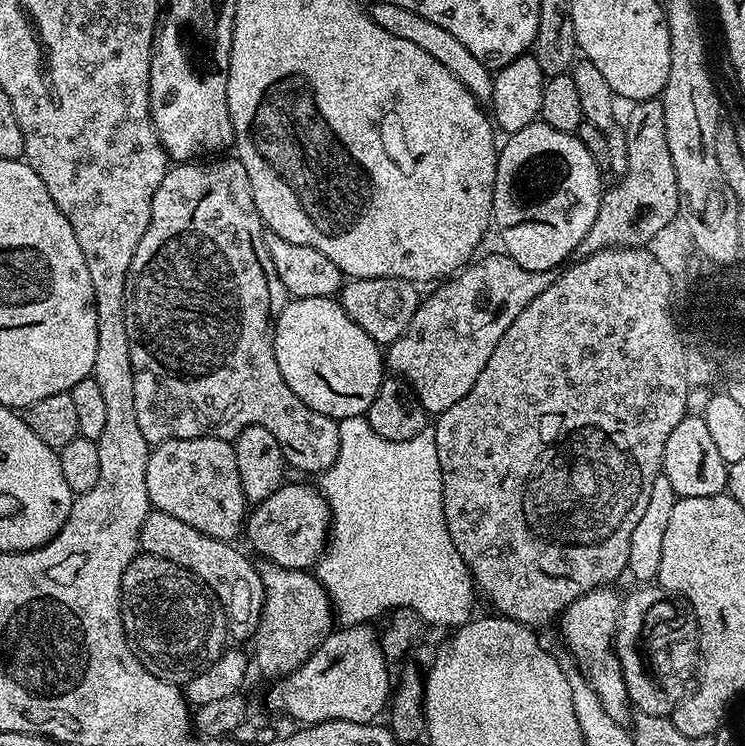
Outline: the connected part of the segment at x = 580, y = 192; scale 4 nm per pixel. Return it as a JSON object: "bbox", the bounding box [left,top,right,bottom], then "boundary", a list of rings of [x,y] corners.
{"bbox":[492,122,602,272],"boundary":[[[543,122],[522,126],[522,130],[511,133],[505,140],[508,141],[505,144],[503,141],[496,157],[492,203],[495,231],[500,231],[503,251],[511,260],[518,262],[518,266],[526,266],[526,270],[535,272],[552,272],[569,259],[567,256],[571,252],[575,253],[579,249],[582,238],[586,238],[590,226],[594,226],[594,218],[598,218],[602,199],[602,169],[596,165],[596,160],[590,150],[586,150],[579,135],[554,130],[554,126]]]}

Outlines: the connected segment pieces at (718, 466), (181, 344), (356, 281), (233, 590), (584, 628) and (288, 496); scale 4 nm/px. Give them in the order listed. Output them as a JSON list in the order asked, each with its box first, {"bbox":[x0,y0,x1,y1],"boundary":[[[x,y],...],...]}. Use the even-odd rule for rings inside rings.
[{"bbox":[662,415,728,498],"boundary":[[[684,415],[682,422],[674,426],[670,438],[666,438],[662,474],[670,478],[670,486],[674,486],[677,497],[706,498],[721,495],[728,486],[728,466],[722,454],[718,454],[703,416]]]},{"bbox":[124,158,338,474],"boundary":[[[212,158],[207,162],[180,162],[169,167],[158,190],[154,190],[150,226],[146,226],[146,234],[142,234],[142,242],[138,242],[138,250],[134,250],[134,258],[130,262],[124,309],[126,338],[130,340],[130,366],[134,370],[134,411],[138,414],[138,426],[142,429],[142,438],[146,438],[150,446],[155,446],[167,440],[203,436],[232,442],[246,426],[261,424],[266,426],[266,430],[270,430],[270,434],[274,434],[274,438],[278,438],[278,446],[291,467],[293,464],[304,472],[322,474],[334,464],[334,458],[338,458],[338,423],[326,414],[318,414],[318,410],[310,410],[310,406],[306,406],[306,402],[302,402],[302,398],[298,398],[298,394],[294,394],[294,390],[286,386],[286,378],[282,378],[282,370],[278,370],[278,362],[274,358],[274,334],[276,319],[286,303],[286,293],[282,278],[278,278],[278,270],[274,270],[274,262],[270,262],[270,253],[266,251],[266,229],[254,206],[254,194],[250,190],[246,166],[242,166],[242,162],[235,158],[224,159],[228,158]]]},{"bbox":[338,278,422,346],"boundary":[[[348,278],[338,293],[338,299],[342,310],[346,310],[348,317],[358,322],[358,326],[362,326],[362,330],[366,330],[376,344],[387,346],[404,333],[406,326],[410,326],[420,305],[422,292],[406,278]]]},{"bbox":[140,510,264,642],"boundary":[[[155,510],[149,511],[140,531],[140,547],[147,555],[166,558],[166,562],[174,562],[174,566],[189,568],[216,595],[228,618],[231,639],[244,642],[240,640],[251,641],[255,637],[256,628],[260,625],[264,609],[264,583],[260,568],[252,565],[253,557],[247,551],[239,552],[236,546],[226,540],[210,538],[210,534],[194,530],[194,526],[186,526],[182,518]]]},{"bbox":[558,586,634,725],"boundary":[[[605,586],[587,592],[582,598],[575,600],[565,612],[560,613],[558,625],[560,624],[560,636],[564,639],[565,646],[572,650],[572,656],[576,659],[579,674],[593,688],[606,713],[617,723],[627,725],[633,719],[634,712],[630,707],[626,680],[614,647],[616,629],[620,627],[622,603],[621,593],[616,593],[614,589],[615,587]]]},{"bbox":[246,484,330,569],"boundary":[[[281,484],[270,498],[260,501],[247,513],[246,536],[247,532],[251,551],[257,557],[265,556],[267,563],[311,569],[324,553],[330,535],[330,513],[324,493],[313,485],[311,488],[308,484]]]}]

